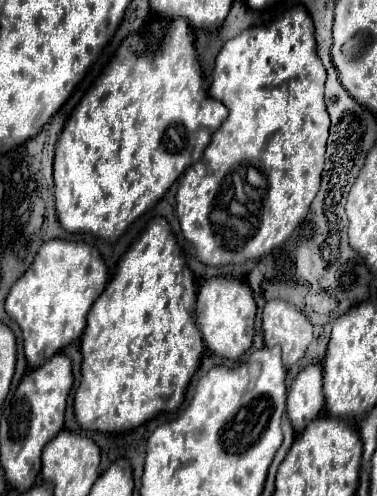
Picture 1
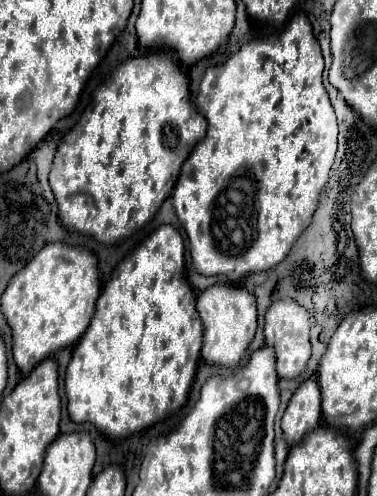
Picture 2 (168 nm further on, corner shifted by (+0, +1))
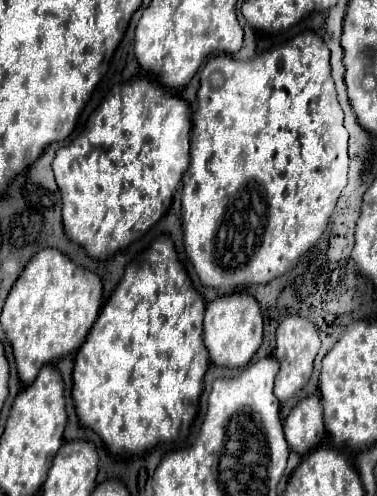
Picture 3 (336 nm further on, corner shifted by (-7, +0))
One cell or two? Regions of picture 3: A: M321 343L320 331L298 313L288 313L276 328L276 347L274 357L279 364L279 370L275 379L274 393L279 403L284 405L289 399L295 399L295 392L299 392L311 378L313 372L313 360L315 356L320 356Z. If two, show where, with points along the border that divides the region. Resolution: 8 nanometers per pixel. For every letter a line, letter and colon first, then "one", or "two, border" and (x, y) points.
A: one

